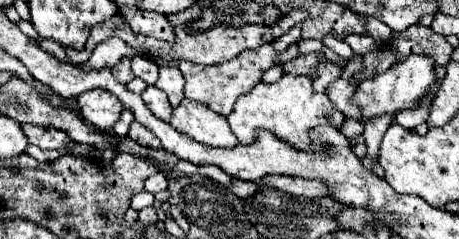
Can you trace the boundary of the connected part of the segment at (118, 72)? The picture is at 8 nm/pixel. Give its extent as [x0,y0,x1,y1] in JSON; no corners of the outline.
[112,57,134,83]

